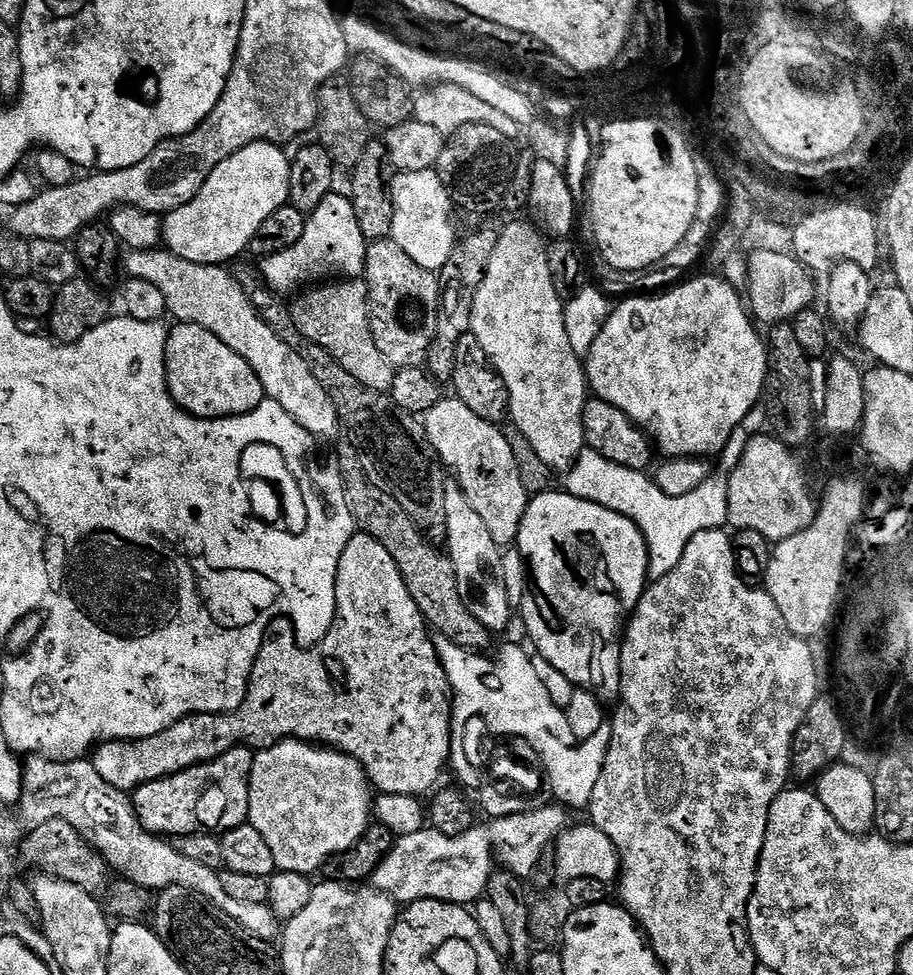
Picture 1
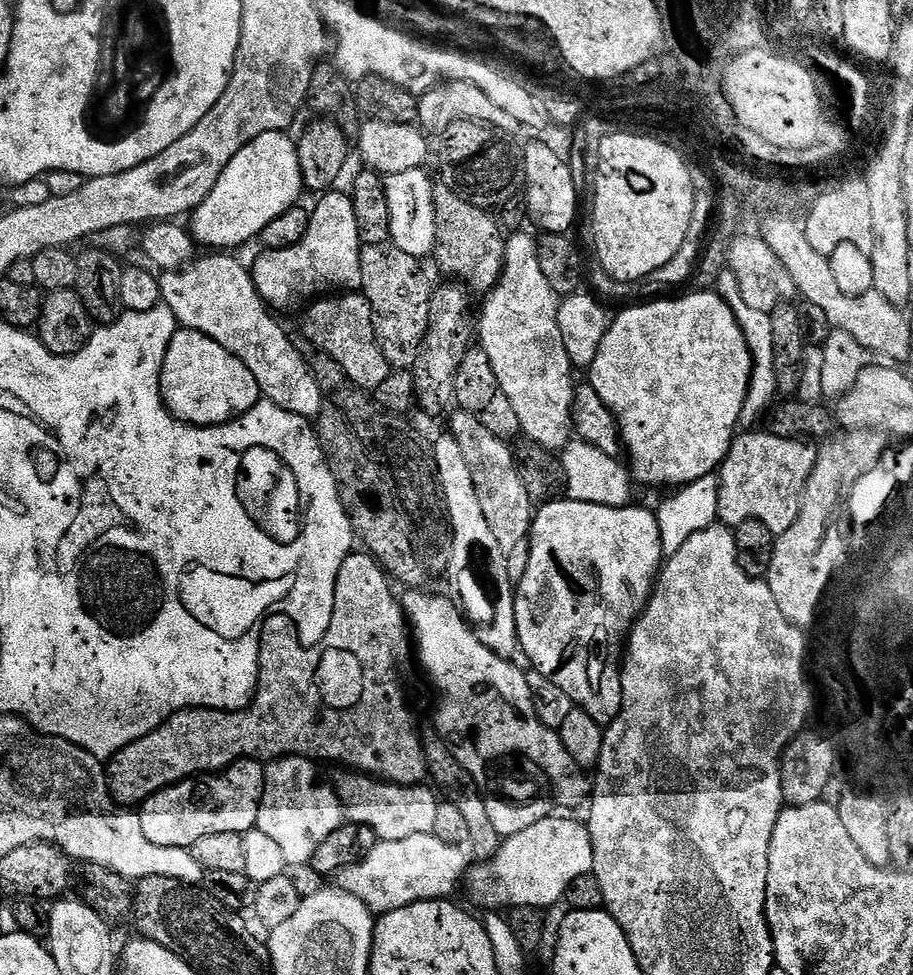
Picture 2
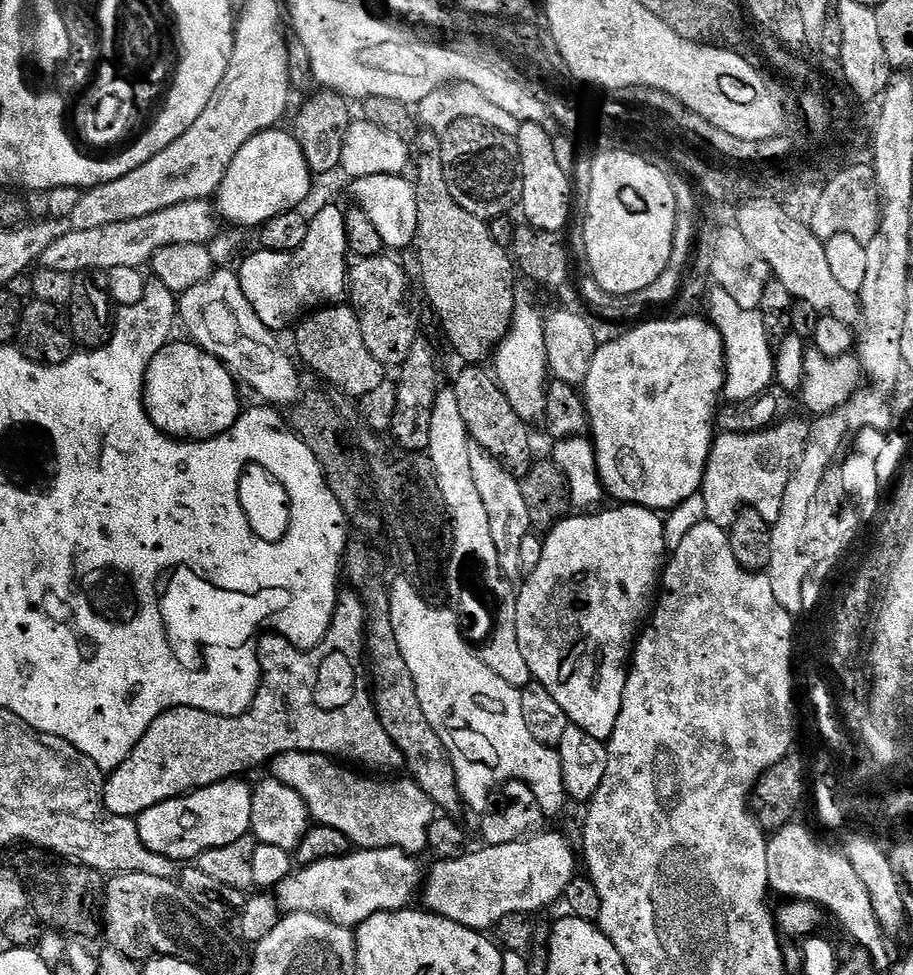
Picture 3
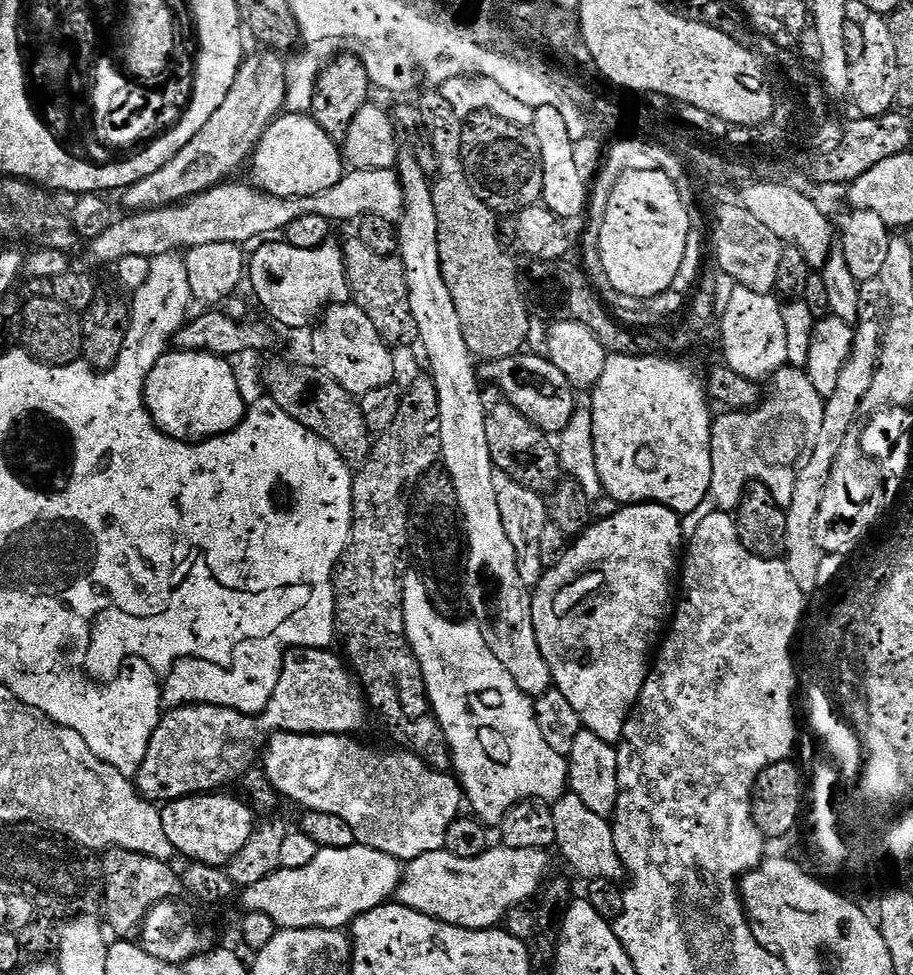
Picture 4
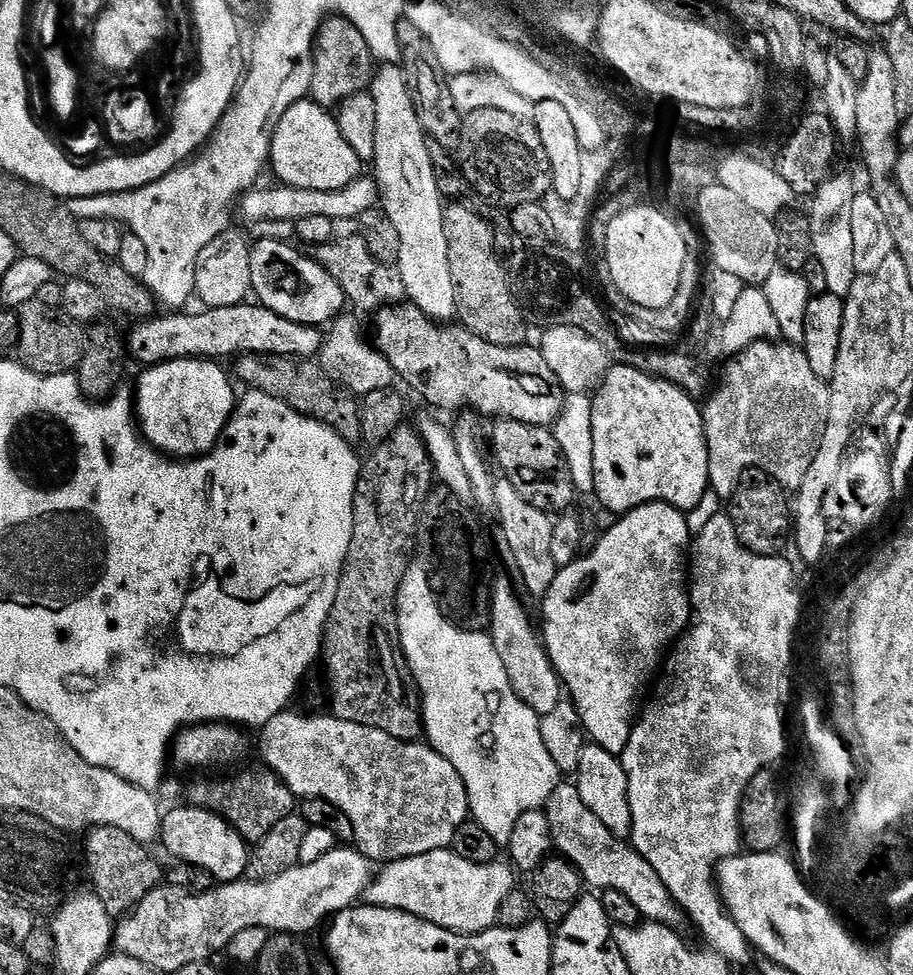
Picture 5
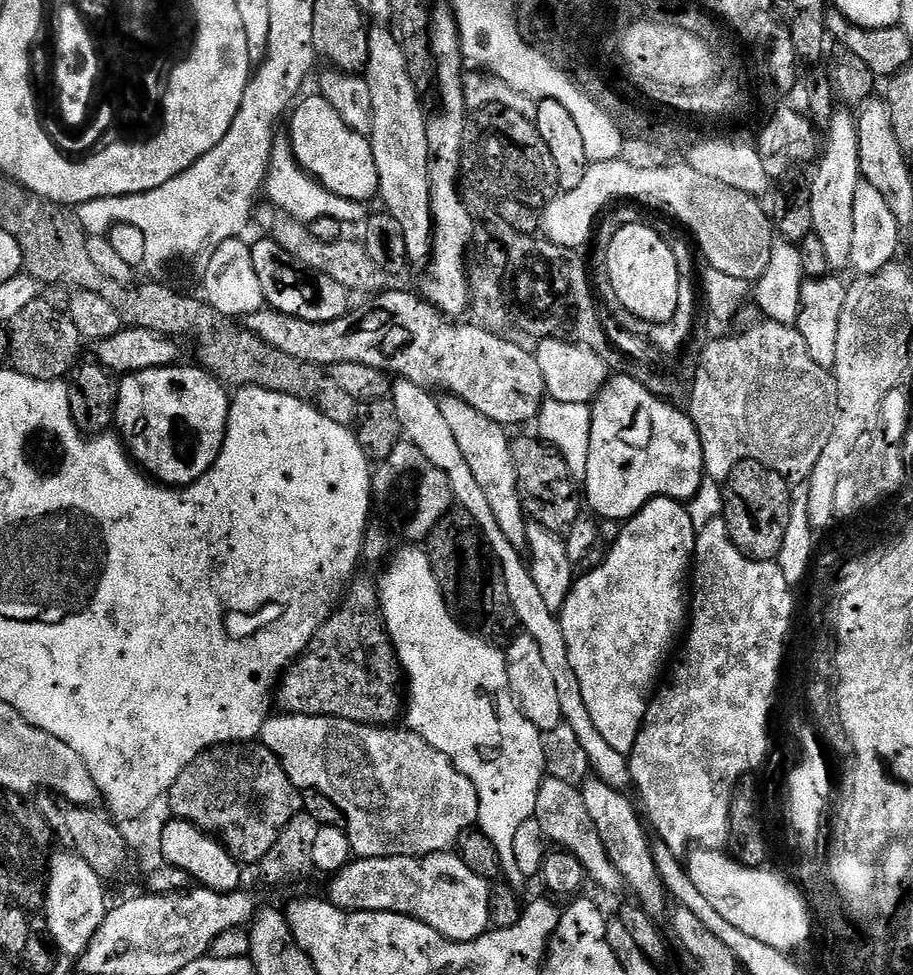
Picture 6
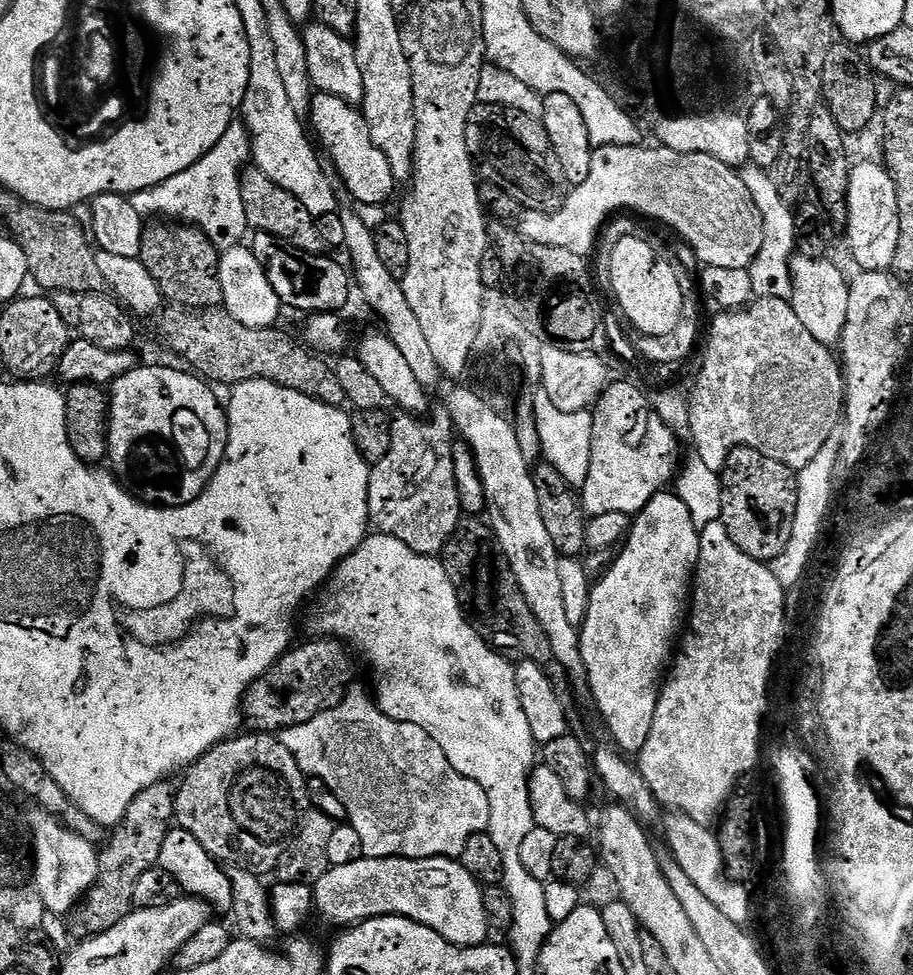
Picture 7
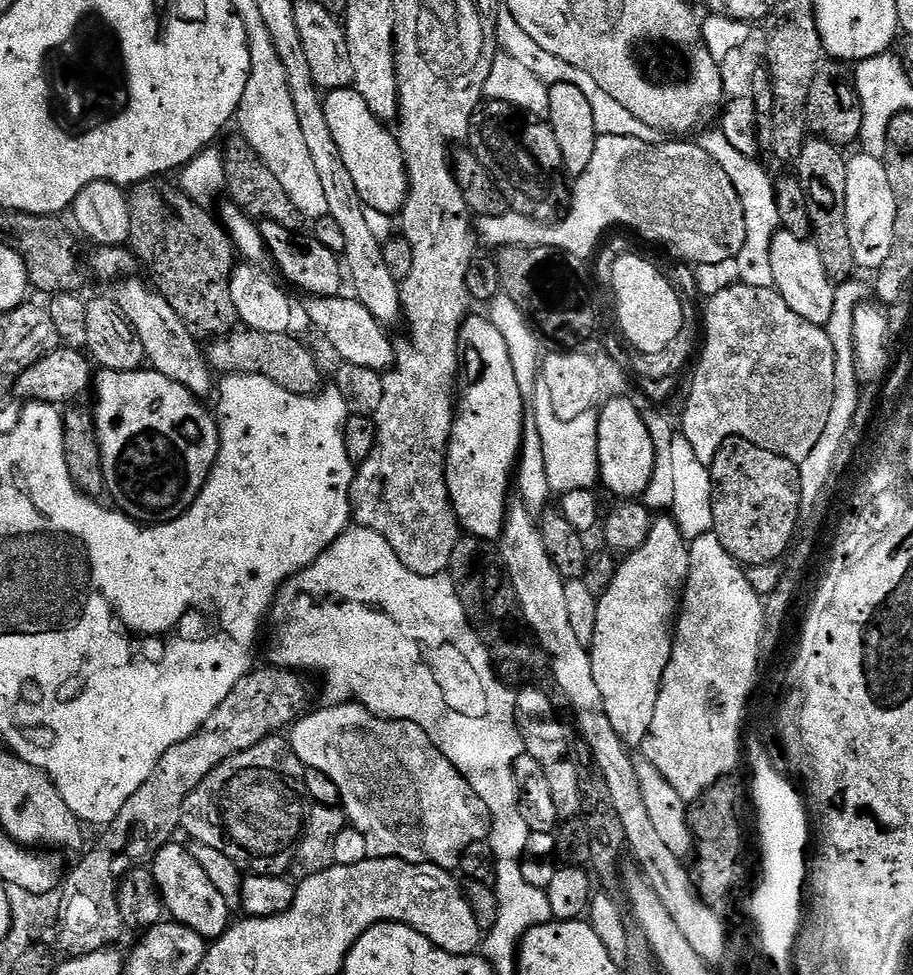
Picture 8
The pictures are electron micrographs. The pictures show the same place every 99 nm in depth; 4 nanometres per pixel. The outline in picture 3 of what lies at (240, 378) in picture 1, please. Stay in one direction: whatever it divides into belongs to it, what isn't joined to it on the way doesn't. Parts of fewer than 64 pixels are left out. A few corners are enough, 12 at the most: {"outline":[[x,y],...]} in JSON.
{"outline":[[178,340],[148,369],[151,415],[207,440],[242,415],[231,370]]}

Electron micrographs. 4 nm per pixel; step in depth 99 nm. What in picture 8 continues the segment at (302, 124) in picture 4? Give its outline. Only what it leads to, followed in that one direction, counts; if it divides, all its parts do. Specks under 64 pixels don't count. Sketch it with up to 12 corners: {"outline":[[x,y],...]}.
{"outline":[[355,87],[323,97],[360,198],[399,213],[408,166],[399,139]]}

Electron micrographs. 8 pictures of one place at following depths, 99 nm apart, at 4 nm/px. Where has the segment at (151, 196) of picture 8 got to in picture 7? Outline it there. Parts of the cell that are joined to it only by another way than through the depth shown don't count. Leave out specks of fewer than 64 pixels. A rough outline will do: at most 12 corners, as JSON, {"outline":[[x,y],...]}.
{"outline":[[183,222],[145,227],[139,256],[169,305],[224,302],[221,249]]}

